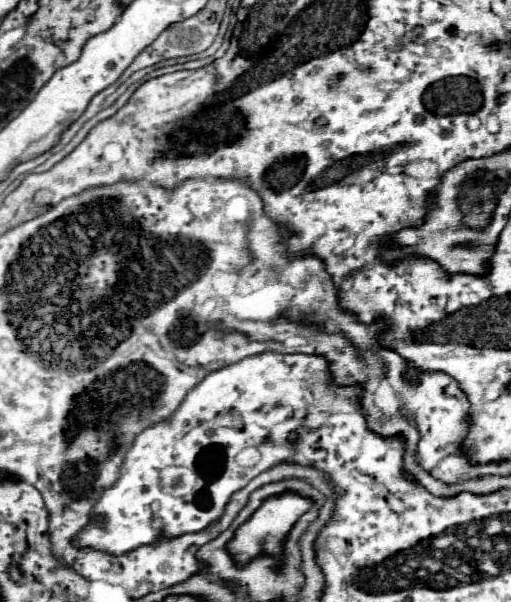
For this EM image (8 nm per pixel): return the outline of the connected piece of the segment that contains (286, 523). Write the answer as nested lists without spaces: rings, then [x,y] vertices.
[[[286,492],[286,494],[280,494],[280,496],[274,496],[274,498],[266,500],[256,510],[256,514],[244,526],[240,526],[236,530],[236,536],[234,536],[234,540],[230,540],[228,550],[234,554],[234,558],[236,558],[238,564],[244,564],[244,562],[252,560],[260,552],[278,556],[280,554],[280,546],[282,546],[288,530],[298,520],[298,516],[304,514],[308,508],[310,508],[310,500],[304,500],[304,498],[296,496],[294,492]]]

